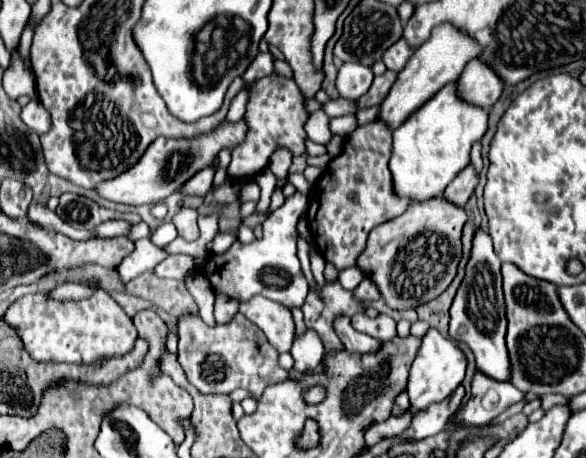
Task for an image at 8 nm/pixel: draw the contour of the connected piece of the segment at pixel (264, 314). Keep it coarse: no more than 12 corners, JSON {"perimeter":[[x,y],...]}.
{"perimeter":[[256,295],[240,305],[278,351],[290,349],[288,307]]}

